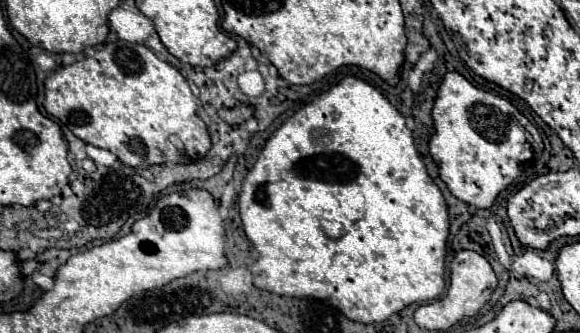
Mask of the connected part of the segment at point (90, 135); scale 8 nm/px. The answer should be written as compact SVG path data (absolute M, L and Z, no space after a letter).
M108 43L108 47L96 51L94 55L50 73L46 77L44 109L48 115L60 119L84 143L112 151L124 165L130 167L160 165L166 161L190 163L206 157L212 147L212 139L206 123L198 115L196 97L190 91L188 81L176 67L158 59L154 51L140 43Z

